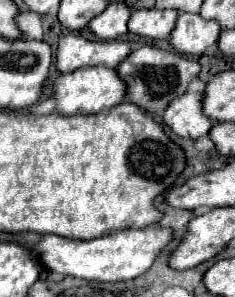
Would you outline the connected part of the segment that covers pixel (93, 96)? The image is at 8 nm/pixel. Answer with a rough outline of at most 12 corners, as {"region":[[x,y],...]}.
{"region":[[109,67],[53,81],[55,113],[99,113],[123,103],[125,85]]}

